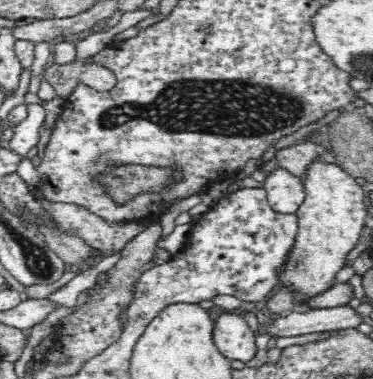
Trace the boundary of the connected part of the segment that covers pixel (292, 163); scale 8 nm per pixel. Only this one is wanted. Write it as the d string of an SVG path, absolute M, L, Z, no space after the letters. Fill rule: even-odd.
M316 140L293 144L276 151L277 167L286 169L299 179L303 179L308 165L315 158L336 164L332 150L327 150L323 144Z

